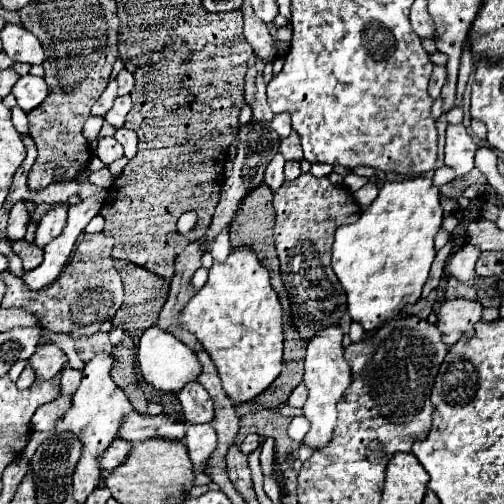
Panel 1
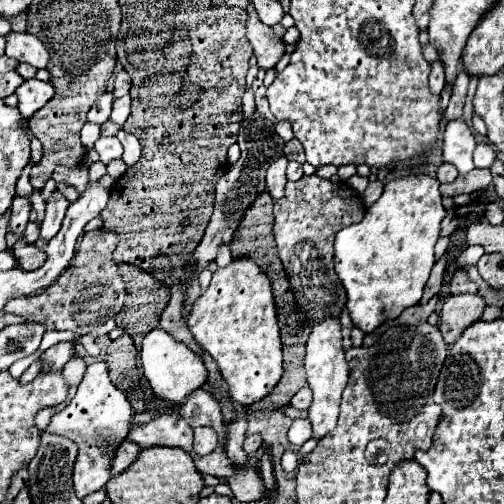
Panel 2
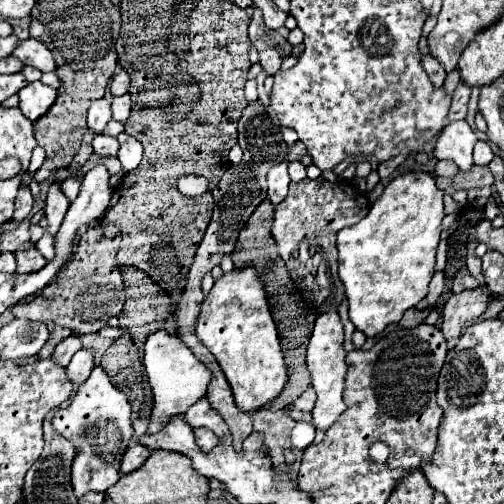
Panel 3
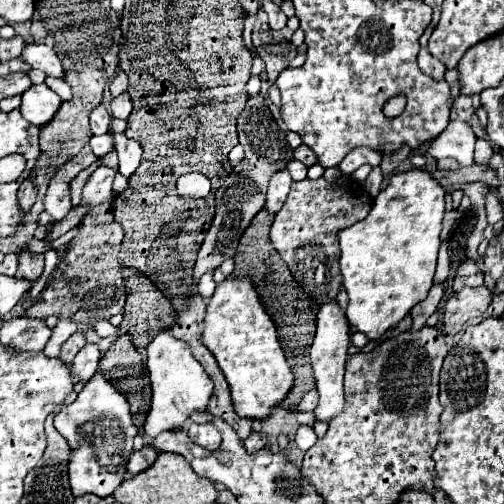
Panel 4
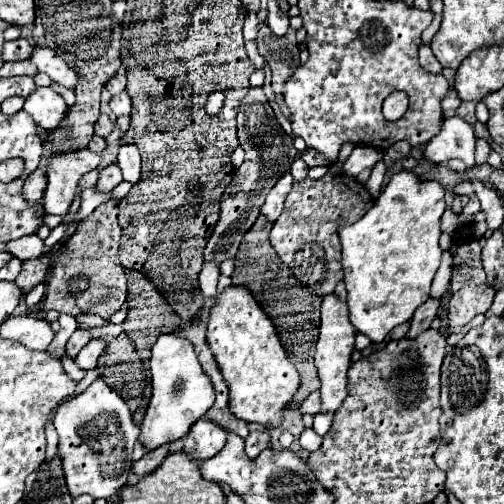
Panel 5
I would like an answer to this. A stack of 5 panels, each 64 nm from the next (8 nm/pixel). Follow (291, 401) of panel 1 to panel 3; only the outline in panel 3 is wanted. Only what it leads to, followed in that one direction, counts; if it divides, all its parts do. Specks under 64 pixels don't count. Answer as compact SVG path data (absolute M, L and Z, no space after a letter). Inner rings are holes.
M308 388L306 392L302 392L296 402L294 402L294 408L296 410L302 410L302 412L310 412L314 408L314 402L316 402L316 392L314 388Z

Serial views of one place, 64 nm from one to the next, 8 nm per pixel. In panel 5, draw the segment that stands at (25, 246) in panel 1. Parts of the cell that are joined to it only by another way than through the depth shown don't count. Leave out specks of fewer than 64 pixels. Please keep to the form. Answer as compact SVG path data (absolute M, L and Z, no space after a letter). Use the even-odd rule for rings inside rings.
M48 254L38 256L38 258L24 260L24 262L22 262L22 272L18 274L16 284L18 284L24 292L30 292L36 284L40 284L40 282L46 280L46 268L48 268L48 262L50 262Z

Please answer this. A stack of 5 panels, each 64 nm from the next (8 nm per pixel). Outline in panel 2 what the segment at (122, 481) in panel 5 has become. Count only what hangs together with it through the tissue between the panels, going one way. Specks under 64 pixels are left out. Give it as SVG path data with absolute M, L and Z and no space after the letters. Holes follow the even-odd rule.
M104 360L92 362L86 368L84 380L78 386L72 402L54 414L46 432L68 436L78 444L78 458L74 464L74 492L82 500L84 496L104 488L108 478L108 464L112 462L112 452L116 452L116 444L126 438L128 424L132 420L132 406L122 390L118 390L108 378L108 364Z

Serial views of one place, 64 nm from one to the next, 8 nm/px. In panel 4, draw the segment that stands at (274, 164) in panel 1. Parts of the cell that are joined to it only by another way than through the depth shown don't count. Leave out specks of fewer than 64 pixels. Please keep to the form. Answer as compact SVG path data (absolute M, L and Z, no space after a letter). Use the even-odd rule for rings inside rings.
M286 168L278 170L276 174L272 174L270 178L270 186L268 186L268 200L266 200L266 206L270 208L270 212L278 212L290 192L290 184L292 184L292 178L288 174Z

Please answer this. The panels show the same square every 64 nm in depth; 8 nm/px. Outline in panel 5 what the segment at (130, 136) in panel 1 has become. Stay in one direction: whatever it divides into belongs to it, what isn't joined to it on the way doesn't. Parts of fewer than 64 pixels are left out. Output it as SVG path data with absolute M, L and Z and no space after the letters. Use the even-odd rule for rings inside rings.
M120 144L118 148L118 166L124 180L136 184L140 180L140 152L136 144Z

